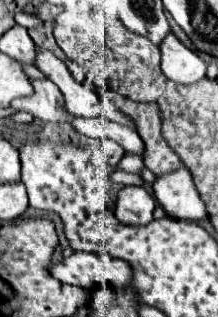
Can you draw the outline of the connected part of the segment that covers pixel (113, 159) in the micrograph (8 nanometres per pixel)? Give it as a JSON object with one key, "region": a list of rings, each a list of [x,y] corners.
{"region":[[[102,140],[102,148],[106,152],[106,158],[108,158],[108,164],[112,168],[118,166],[118,162],[122,160],[124,152],[122,152],[122,146],[120,144],[114,144],[114,140]]]}

